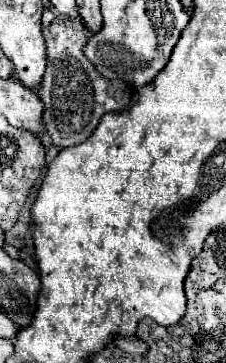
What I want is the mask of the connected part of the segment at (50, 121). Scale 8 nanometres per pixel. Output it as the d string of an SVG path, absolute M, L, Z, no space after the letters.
M57 16L51 26L43 30L49 64L37 94L45 106L45 130L51 136L53 144L59 148L69 148L85 142L107 112L125 110L131 102L131 86L123 84L121 80L107 80L99 76L99 72L95 72L95 66L91 66L91 62L81 54L87 34L89 32L83 28L81 20L69 20L67 16Z

